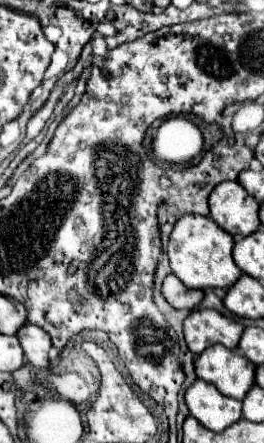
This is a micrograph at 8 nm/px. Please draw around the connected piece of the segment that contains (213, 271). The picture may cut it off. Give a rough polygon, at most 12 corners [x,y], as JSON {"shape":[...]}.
{"shape":[[186,214],[168,240],[188,288],[230,288],[242,276],[232,236]]}

